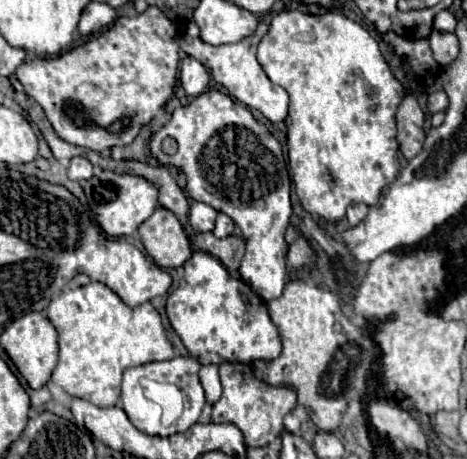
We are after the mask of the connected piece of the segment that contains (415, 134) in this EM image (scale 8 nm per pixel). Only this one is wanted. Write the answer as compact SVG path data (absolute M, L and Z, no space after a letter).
M406 96L400 102L396 122L398 122L400 152L404 154L406 160L410 160L422 150L424 142L424 114L414 96Z

